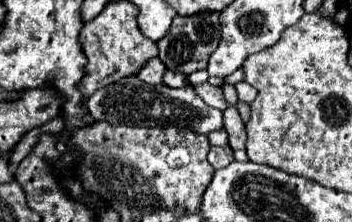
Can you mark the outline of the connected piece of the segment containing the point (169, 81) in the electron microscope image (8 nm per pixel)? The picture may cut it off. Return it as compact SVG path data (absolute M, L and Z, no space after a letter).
M166 72L164 74L164 84L180 88L180 86L188 86L188 78L184 74L180 74L180 72Z

